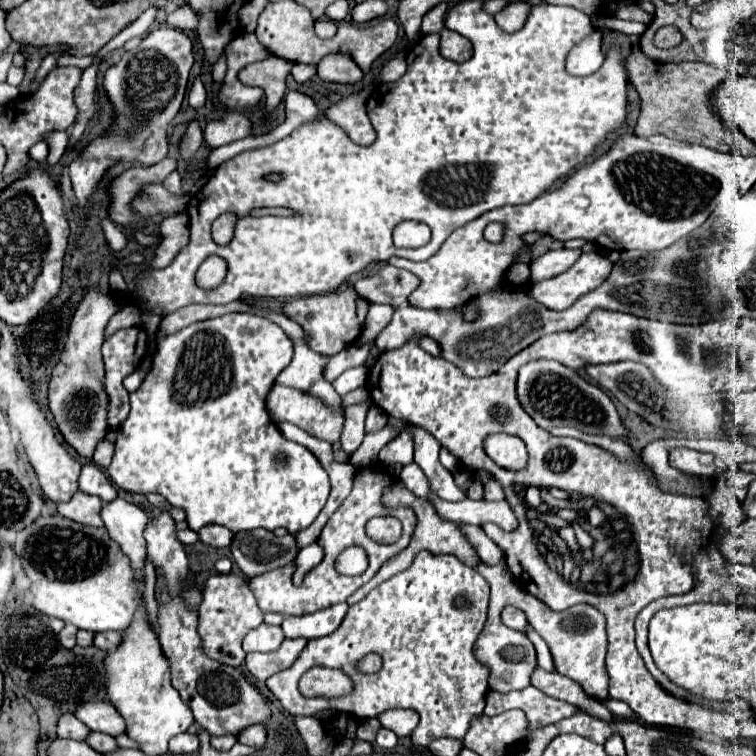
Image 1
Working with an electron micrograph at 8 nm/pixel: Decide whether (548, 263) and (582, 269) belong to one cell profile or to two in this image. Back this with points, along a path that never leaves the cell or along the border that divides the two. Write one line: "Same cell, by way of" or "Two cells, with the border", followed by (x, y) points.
Two cells, with the border (530, 282), (538, 283), (566, 272), (579, 260), (583, 250)

